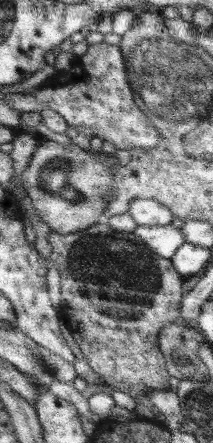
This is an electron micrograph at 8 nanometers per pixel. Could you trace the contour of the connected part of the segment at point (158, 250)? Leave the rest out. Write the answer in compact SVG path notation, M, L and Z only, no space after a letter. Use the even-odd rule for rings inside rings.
M171 224L155 227L138 226L133 233L139 236L157 256L167 260L171 260L177 249L186 243L183 233Z

